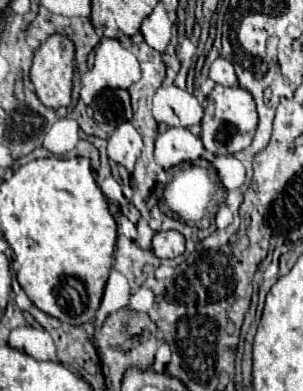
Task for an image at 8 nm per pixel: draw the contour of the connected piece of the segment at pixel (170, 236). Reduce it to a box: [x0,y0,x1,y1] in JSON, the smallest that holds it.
[152,231,184,259]

